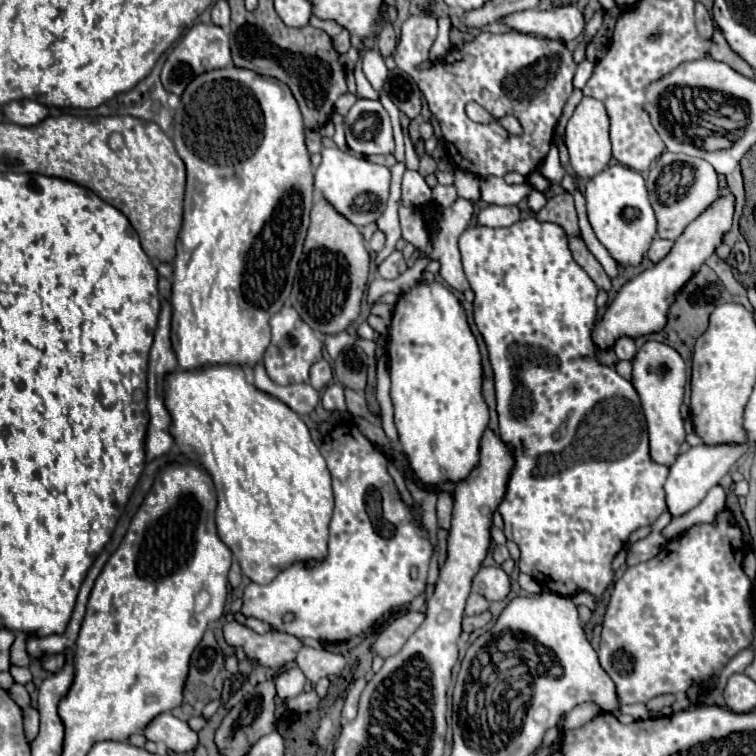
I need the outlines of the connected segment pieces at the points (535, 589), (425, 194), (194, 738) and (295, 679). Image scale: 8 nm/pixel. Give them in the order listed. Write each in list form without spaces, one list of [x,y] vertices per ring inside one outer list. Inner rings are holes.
[[[520,574],[520,576],[518,576],[518,584],[520,584],[526,592],[530,592],[530,594],[540,594],[540,592],[542,592],[540,584],[538,584],[532,576],[528,576],[528,574]]]
[[[406,170],[402,178],[402,204],[418,208],[422,204],[428,204],[430,196],[432,196],[432,190],[424,182],[424,178],[418,172]]]
[[[170,712],[158,714],[144,728],[144,736],[152,742],[164,742],[172,752],[192,752],[198,744],[198,734]]]
[[[292,668],[276,678],[276,692],[280,698],[294,698],[304,690],[306,676],[302,676],[300,668]]]

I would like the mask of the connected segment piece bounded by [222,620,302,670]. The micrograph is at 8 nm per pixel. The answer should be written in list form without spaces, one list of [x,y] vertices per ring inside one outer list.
[[[230,620],[222,628],[224,640],[232,648],[242,648],[246,658],[254,666],[264,666],[266,670],[274,670],[296,658],[302,642],[286,632],[266,632],[258,634],[246,624]]]

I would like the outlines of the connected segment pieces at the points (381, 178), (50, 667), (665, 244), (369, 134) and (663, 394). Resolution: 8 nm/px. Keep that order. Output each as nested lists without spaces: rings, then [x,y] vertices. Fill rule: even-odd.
[[[328,146],[322,152],[322,162],[314,172],[314,188],[320,192],[320,196],[336,208],[346,220],[350,220],[354,226],[362,228],[370,222],[376,222],[380,214],[386,208],[388,200],[388,186],[390,186],[390,170],[380,164],[372,164],[366,160],[360,160],[352,154],[342,152],[336,146]]]
[[[54,654],[54,656],[44,656],[42,658],[42,666],[48,670],[48,672],[58,672],[62,670],[66,664],[66,656],[64,654]]]
[[[654,240],[652,244],[650,244],[650,248],[648,248],[648,258],[652,260],[652,262],[660,262],[668,252],[670,252],[670,248],[672,248],[672,242],[670,240]]]
[[[356,100],[346,116],[346,142],[356,154],[392,154],[392,124],[376,100]]]
[[[648,340],[642,344],[642,348],[638,348],[636,356],[632,358],[632,380],[630,382],[640,396],[642,410],[646,416],[648,434],[650,434],[650,456],[658,464],[670,466],[676,460],[678,450],[684,442],[686,434],[684,434],[684,424],[680,416],[680,406],[683,404],[684,387],[687,380],[686,364],[680,364],[680,354],[668,344]]]

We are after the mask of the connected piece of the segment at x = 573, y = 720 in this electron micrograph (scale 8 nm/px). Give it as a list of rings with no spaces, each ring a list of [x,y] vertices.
[[[584,702],[584,704],[578,704],[576,708],[572,708],[566,718],[564,718],[564,724],[562,728],[564,730],[574,730],[574,728],[580,728],[584,724],[588,724],[592,718],[596,718],[598,714],[602,712],[602,708],[594,702]]]

